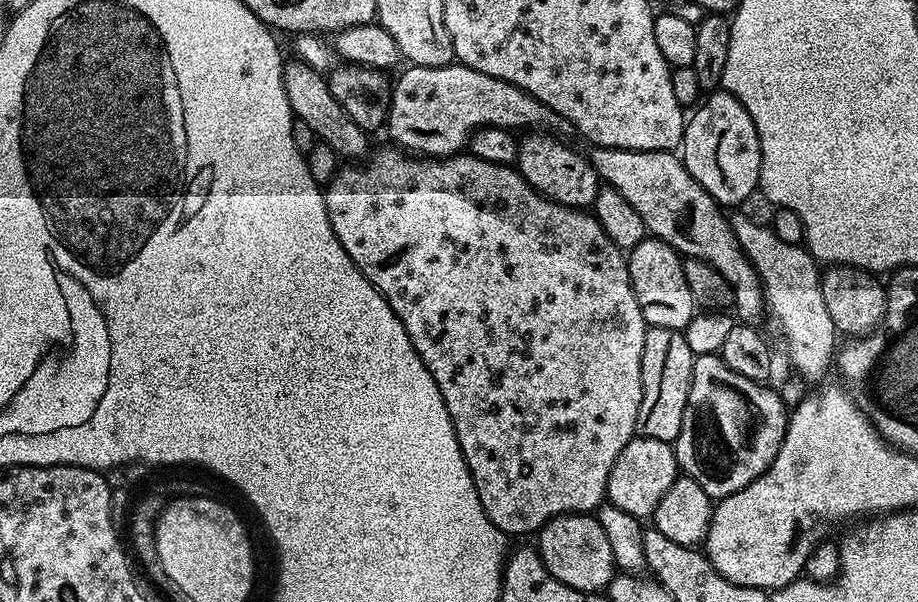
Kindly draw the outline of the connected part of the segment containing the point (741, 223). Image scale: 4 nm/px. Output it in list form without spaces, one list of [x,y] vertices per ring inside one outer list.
[[[733,211],[736,213],[729,215],[729,224],[734,230],[738,246],[754,266],[764,287],[766,320],[772,323],[773,330],[780,335],[789,362],[806,379],[812,380],[819,374],[824,359],[833,355],[838,339],[834,322],[830,320],[825,299],[822,298],[821,265],[807,247],[782,242],[782,238],[773,234],[771,227],[754,222],[740,211]]]

